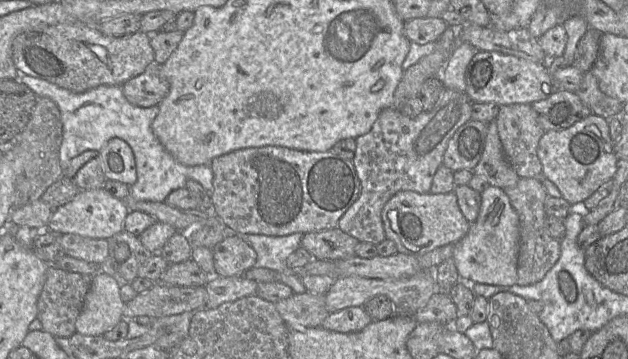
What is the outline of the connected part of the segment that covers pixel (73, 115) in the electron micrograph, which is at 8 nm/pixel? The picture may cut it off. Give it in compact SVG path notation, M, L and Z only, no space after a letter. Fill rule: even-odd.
M19 73L19 78L18 78L22 83L24 83L25 85L27 85L34 93L36 93L36 95L38 97L47 97L50 98L52 101L54 101L61 113L61 119L62 119L62 123L63 123L63 140L61 143L61 147L60 147L60 166L63 170L63 174L64 174L64 170L66 170L70 164L70 161L80 155L81 153L87 151L87 150L94 150L94 151L100 151L103 146L111 139L113 138L120 138L123 139L124 141L126 141L130 147L133 150L133 154L135 157L135 162L136 162L136 169L137 169L137 181L130 186L130 197L129 199L133 200L133 201L154 201L154 202L164 202L166 200L166 198L168 197L168 195L177 189L183 188L186 186L186 182L188 179L192 179L195 180L197 182L199 182L202 187L206 190L206 192L210 195L212 195L213 192L213 171L212 168L210 166L210 164L203 164L203 165L196 165L196 166L186 166L181 164L180 162L178 162L177 160L175 160L164 148L164 146L160 143L160 141L158 140L158 138L155 136L155 134L153 133L152 130L152 122L153 120L156 118L156 116L159 113L159 106L151 106L151 107L138 107L135 105L132 105L131 103L129 103L127 101L127 99L125 98L124 94L123 94L123 90L122 90L122 86L121 85L100 85L96 88L87 90L85 92L82 93L75 93L72 92L68 89L62 88L54 83L51 83L49 81L46 81L44 79L40 79L40 78L36 78L36 77L32 77L30 75L26 75L26 74L20 74Z

